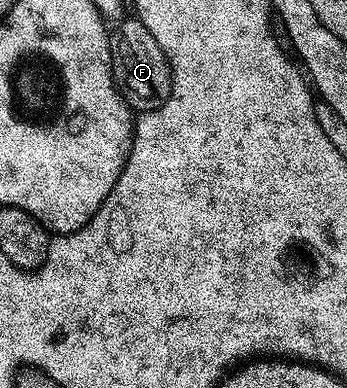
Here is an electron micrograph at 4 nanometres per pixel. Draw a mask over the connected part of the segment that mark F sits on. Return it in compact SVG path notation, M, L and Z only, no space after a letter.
M127 16L114 27L111 40L111 74L115 77L115 86L128 106L135 112L154 112L160 110L171 95L171 66L161 44L153 40L149 28L141 24L138 18Z

